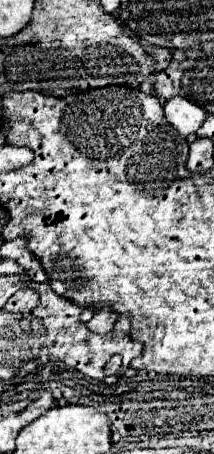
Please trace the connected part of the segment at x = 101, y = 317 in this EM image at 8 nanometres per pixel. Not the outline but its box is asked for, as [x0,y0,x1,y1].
[88,307,118,333]

